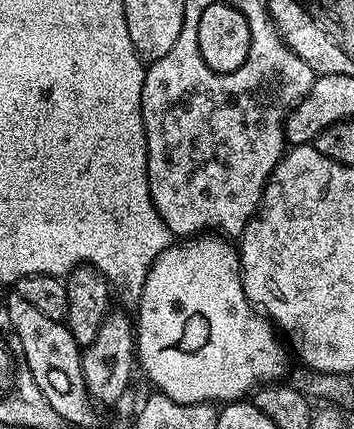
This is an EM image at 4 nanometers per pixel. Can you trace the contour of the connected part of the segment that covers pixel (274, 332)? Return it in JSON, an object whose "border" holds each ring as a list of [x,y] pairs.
{"border":[[[206,231],[198,236],[182,240],[180,243],[171,243],[157,256],[147,279],[143,283],[143,291],[137,296],[135,306],[135,336],[137,339],[136,364],[145,372],[147,380],[153,384],[156,392],[175,399],[175,403],[187,403],[188,405],[203,405],[206,403],[232,403],[248,398],[258,385],[277,383],[282,380],[285,373],[286,346],[279,336],[278,330],[272,321],[260,312],[254,311],[249,301],[245,298],[243,283],[241,282],[241,259],[238,250],[232,240],[221,235],[214,235]]]}

